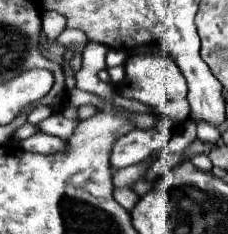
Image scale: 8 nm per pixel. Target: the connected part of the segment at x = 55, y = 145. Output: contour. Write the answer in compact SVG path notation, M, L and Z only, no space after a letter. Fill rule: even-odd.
M37 132L35 136L21 140L21 148L27 152L39 152L39 154L57 154L63 152L67 148L67 142L57 138L57 136L49 136L43 132Z

